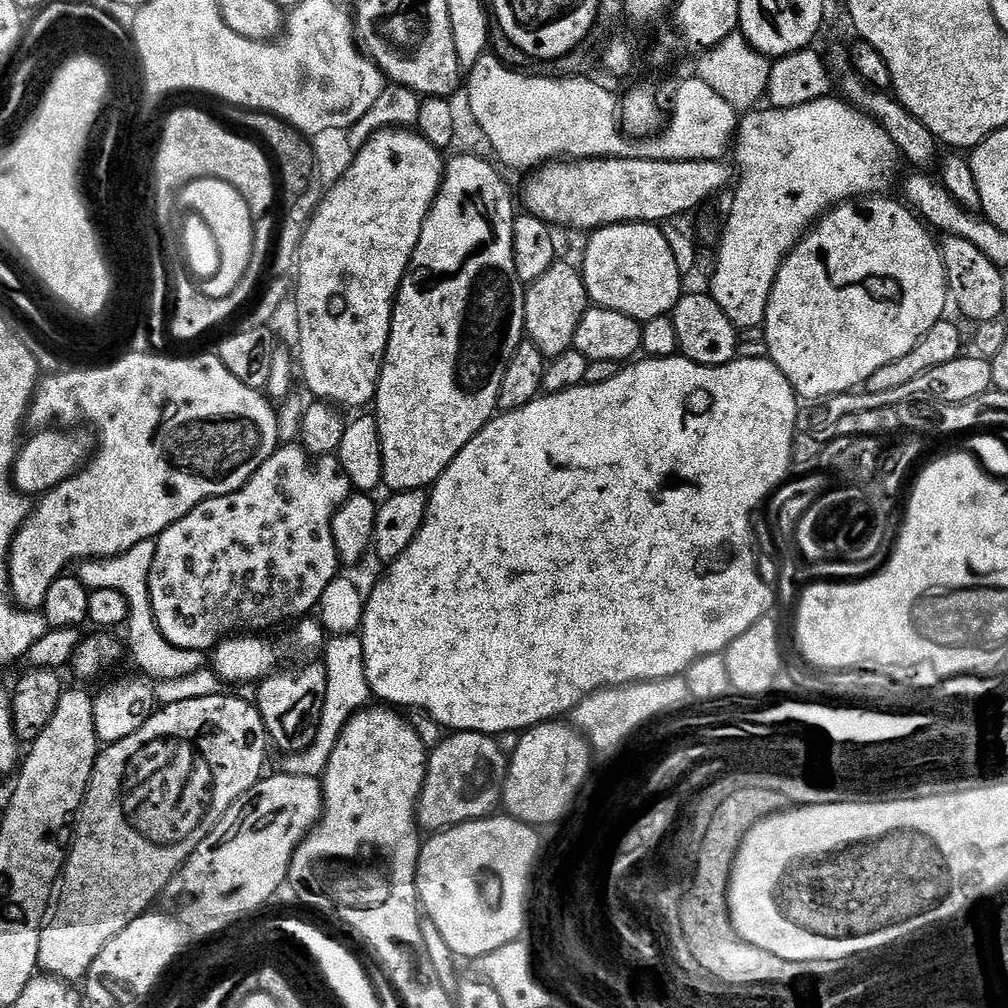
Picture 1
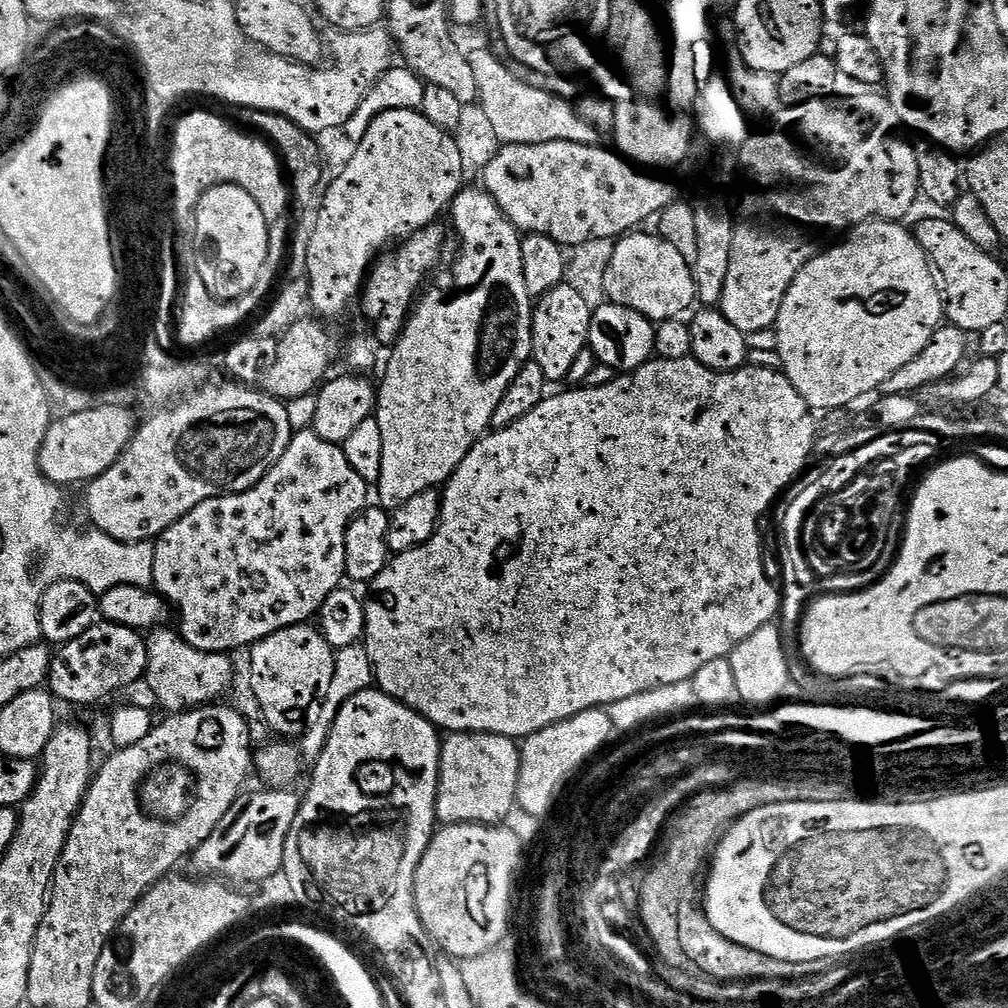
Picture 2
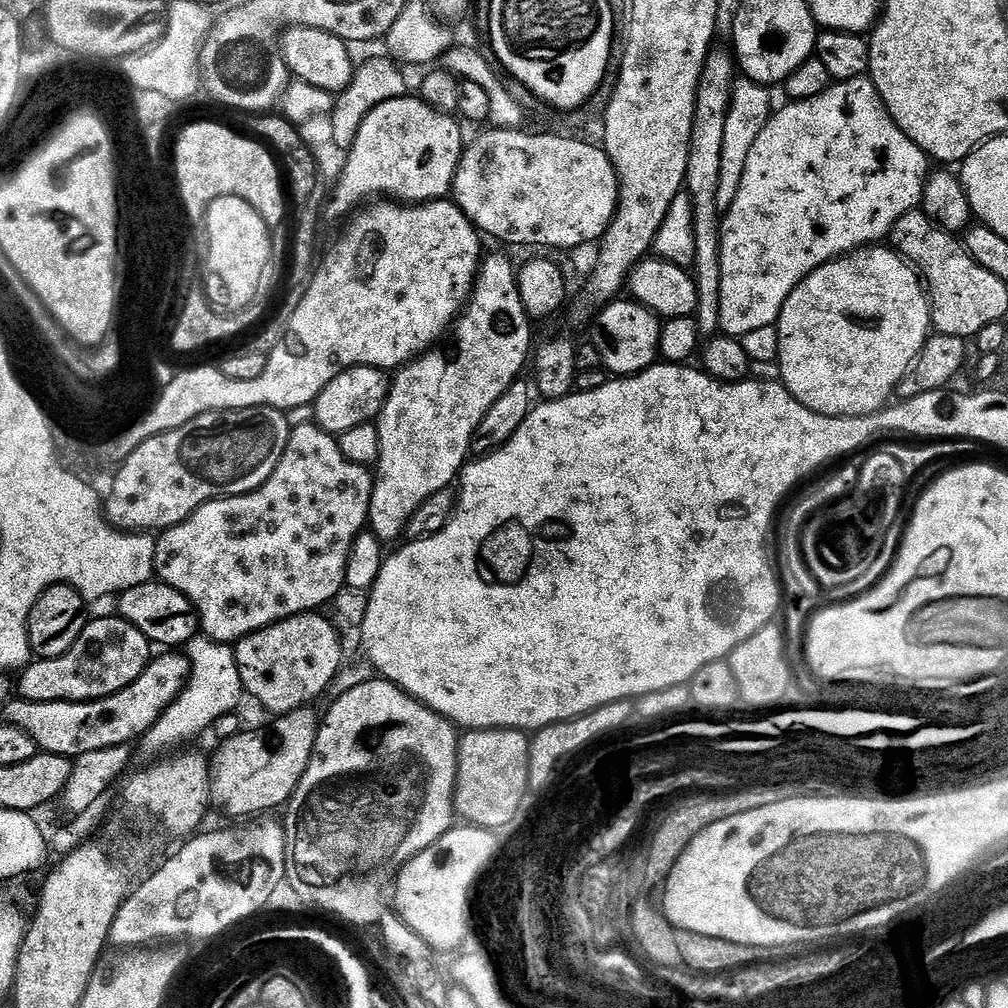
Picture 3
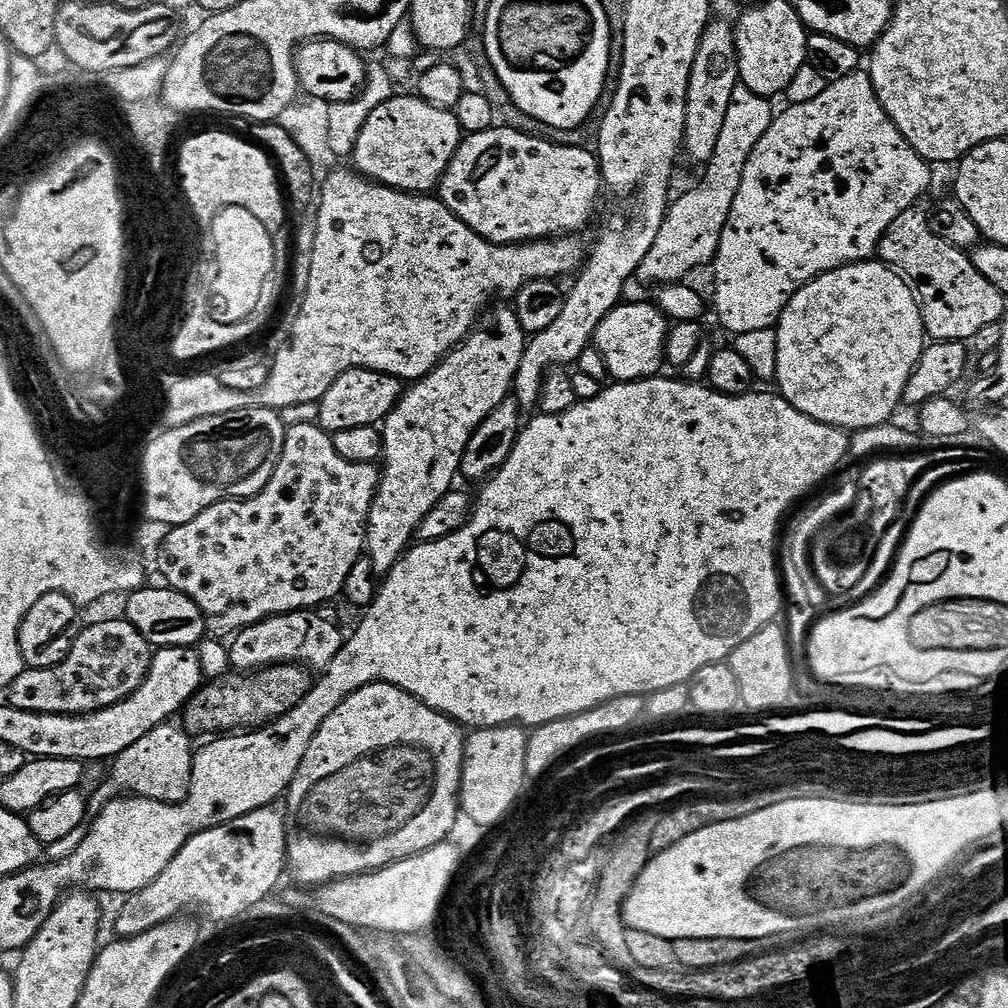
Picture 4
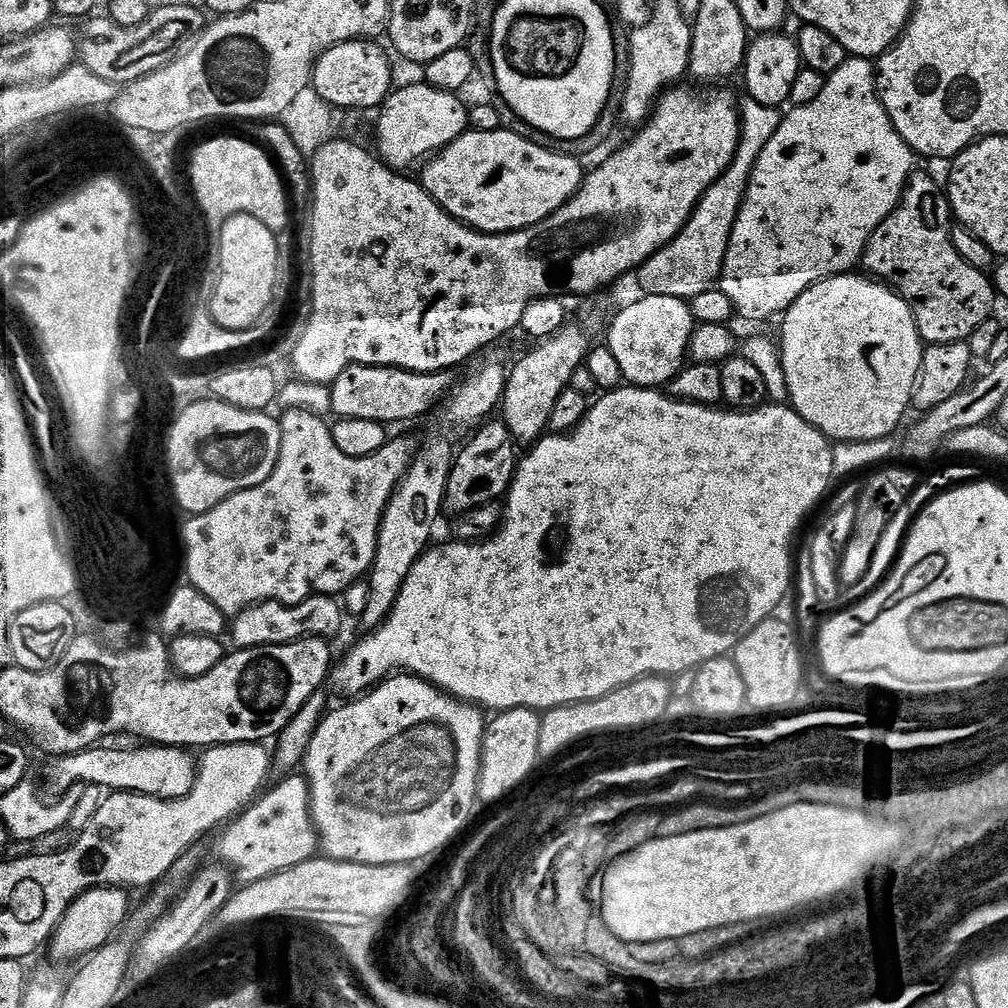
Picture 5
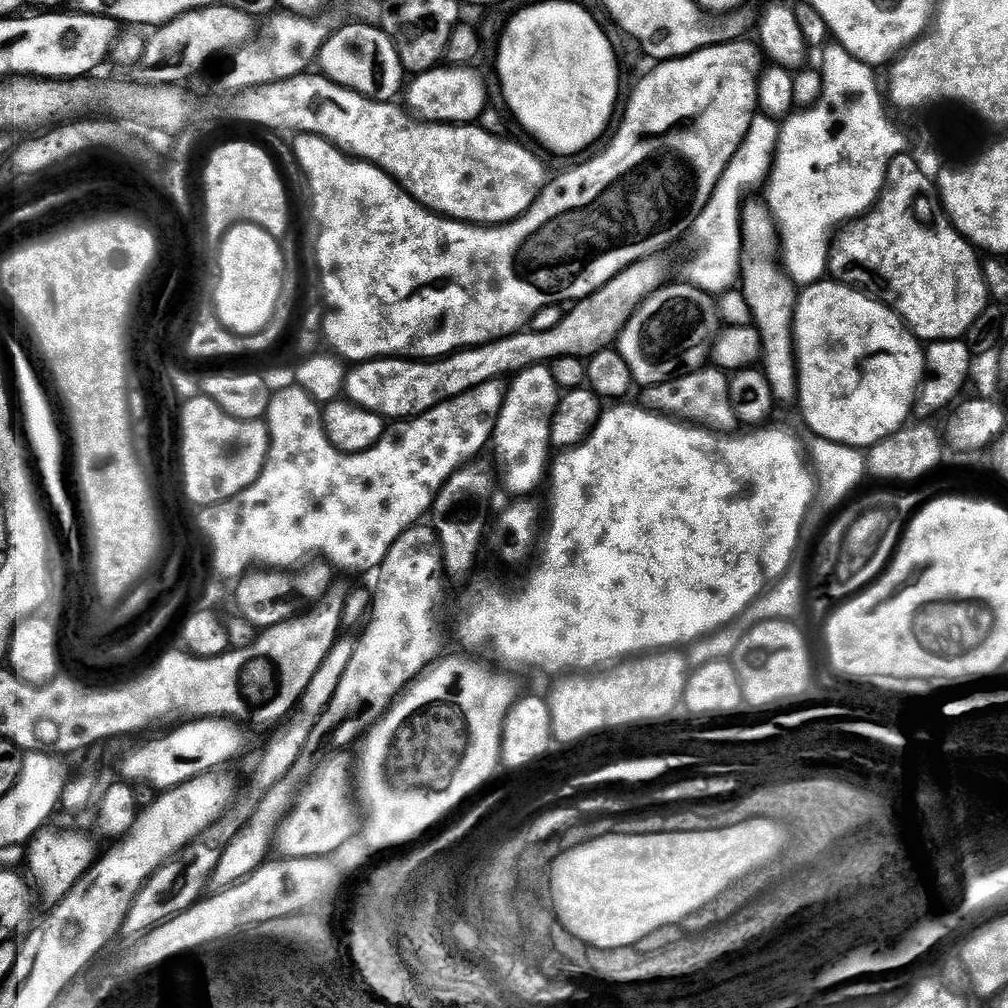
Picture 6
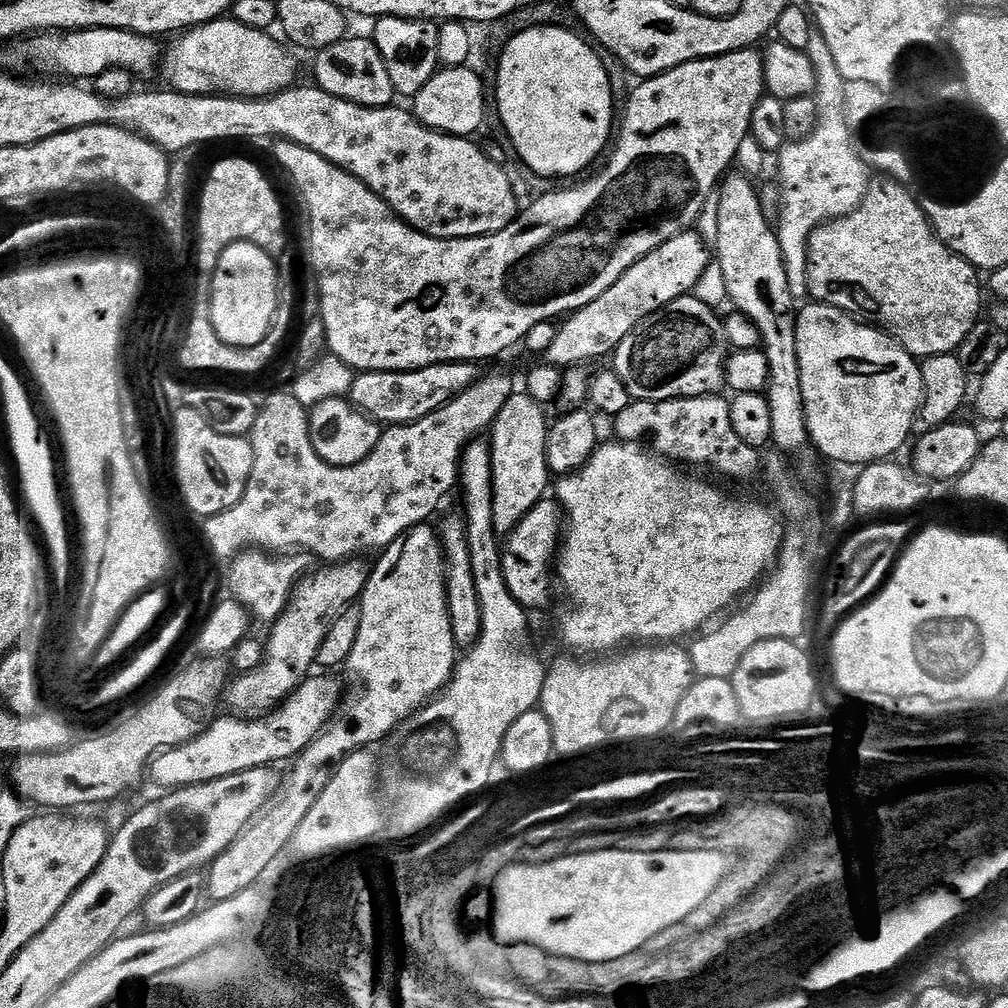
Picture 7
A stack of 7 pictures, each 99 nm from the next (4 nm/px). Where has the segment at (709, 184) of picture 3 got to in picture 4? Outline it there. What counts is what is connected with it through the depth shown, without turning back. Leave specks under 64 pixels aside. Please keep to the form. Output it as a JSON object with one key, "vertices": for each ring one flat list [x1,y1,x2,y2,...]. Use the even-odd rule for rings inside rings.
{"vertices":[[721,19,709,21,699,42,691,68,690,86,687,88,687,120,684,127,685,149,700,166,709,163,718,144,723,123,730,108,734,90,740,83,737,62,736,33,733,23]]}

